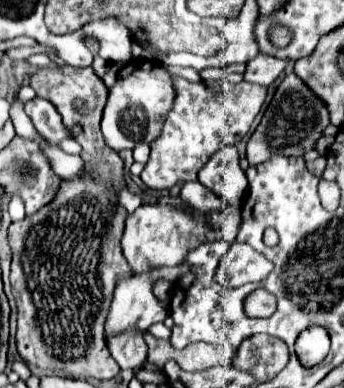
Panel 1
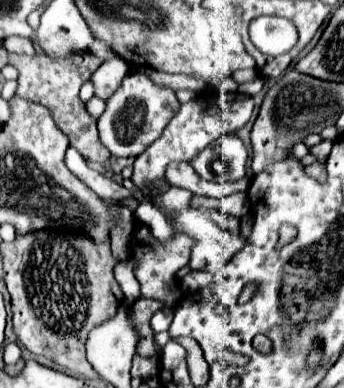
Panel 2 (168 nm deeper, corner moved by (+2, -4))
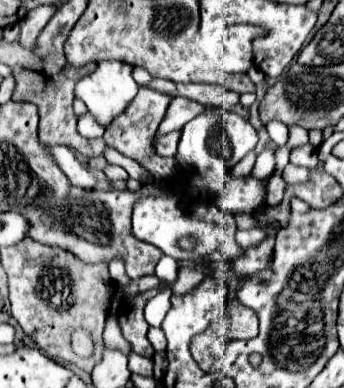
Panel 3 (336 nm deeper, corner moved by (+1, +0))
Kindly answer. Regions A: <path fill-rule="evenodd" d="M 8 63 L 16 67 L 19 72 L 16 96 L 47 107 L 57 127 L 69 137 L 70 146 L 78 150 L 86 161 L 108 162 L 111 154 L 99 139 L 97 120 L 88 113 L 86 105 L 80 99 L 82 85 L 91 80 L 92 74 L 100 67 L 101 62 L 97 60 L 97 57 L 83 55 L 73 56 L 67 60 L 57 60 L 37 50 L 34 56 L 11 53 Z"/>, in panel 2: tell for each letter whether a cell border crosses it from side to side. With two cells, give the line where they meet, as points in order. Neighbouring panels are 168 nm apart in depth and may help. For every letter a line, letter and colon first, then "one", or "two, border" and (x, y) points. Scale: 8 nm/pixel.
A: one

